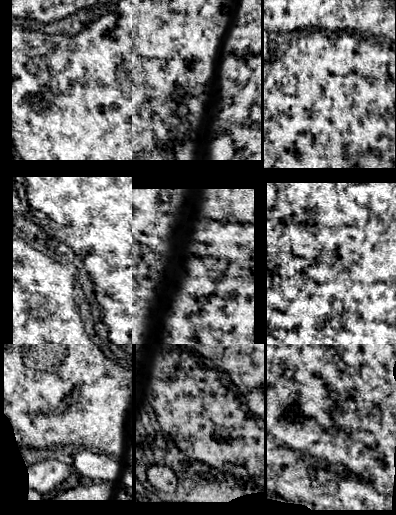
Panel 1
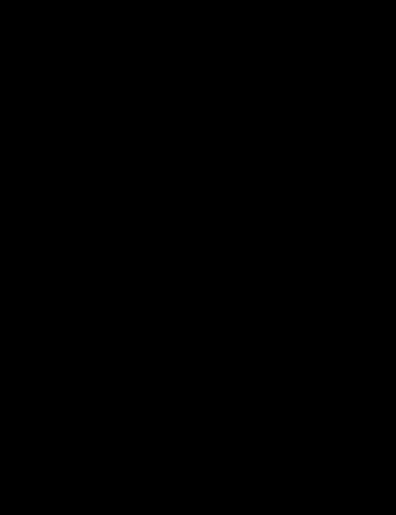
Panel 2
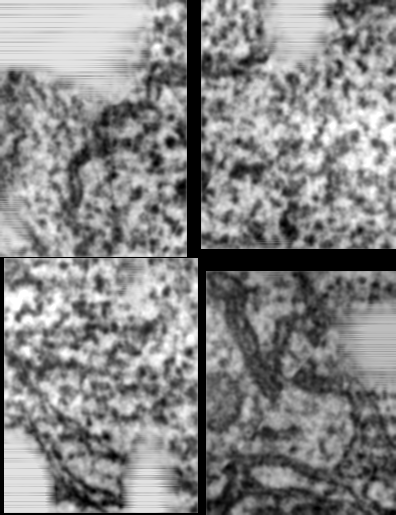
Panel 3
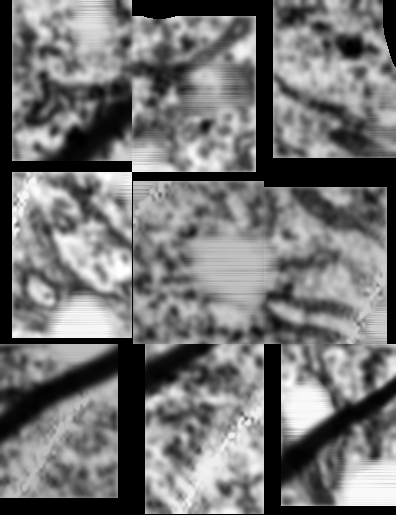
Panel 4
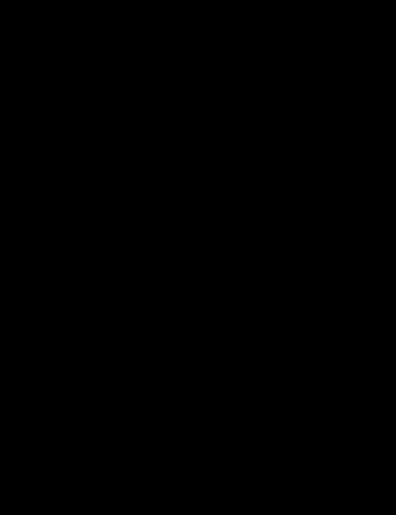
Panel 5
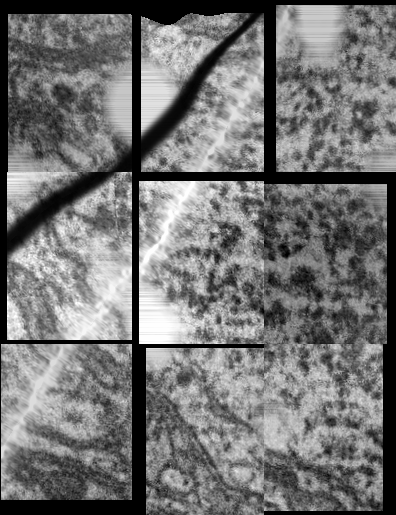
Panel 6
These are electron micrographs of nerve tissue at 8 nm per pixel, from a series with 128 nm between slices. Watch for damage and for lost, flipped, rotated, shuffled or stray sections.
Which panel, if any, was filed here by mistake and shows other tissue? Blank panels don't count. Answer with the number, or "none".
none

